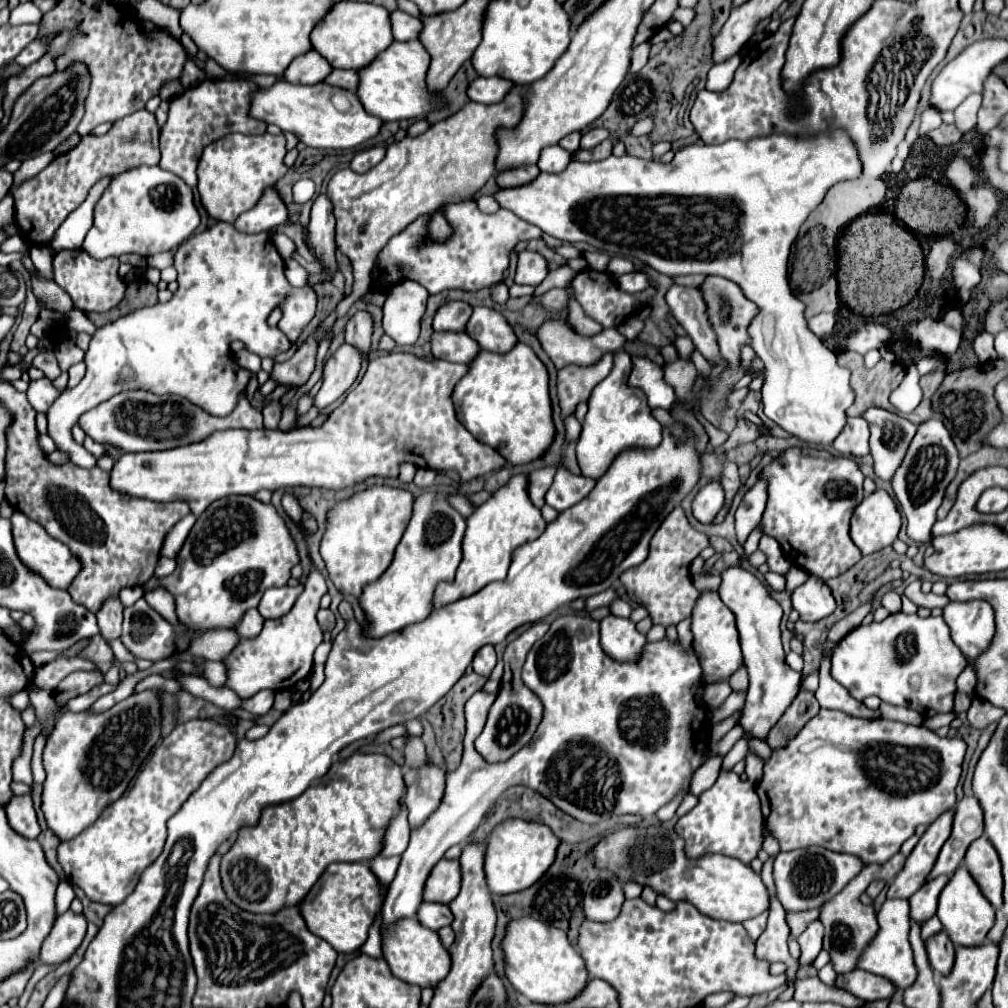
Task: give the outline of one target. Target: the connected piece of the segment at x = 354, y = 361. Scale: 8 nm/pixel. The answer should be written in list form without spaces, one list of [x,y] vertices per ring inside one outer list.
[[[342,344],[326,360],[322,372],[322,386],[314,400],[316,408],[326,408],[354,384],[362,360],[364,360],[364,352],[356,352],[356,348],[352,348],[350,344]]]

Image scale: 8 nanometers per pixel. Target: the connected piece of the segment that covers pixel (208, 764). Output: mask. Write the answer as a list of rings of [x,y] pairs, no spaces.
[[[188,720],[184,724],[178,724],[160,746],[154,748],[154,754],[148,758],[146,766],[136,774],[134,784],[126,796],[104,808],[96,824],[88,828],[88,832],[82,832],[74,840],[62,842],[58,846],[58,862],[62,870],[66,872],[66,878],[70,882],[76,882],[90,900],[116,906],[120,904],[136,886],[142,870],[152,864],[166,842],[166,820],[184,804],[184,800],[200,786],[200,782],[222,762],[230,760],[234,754],[234,736],[228,728],[218,726],[210,720]]]

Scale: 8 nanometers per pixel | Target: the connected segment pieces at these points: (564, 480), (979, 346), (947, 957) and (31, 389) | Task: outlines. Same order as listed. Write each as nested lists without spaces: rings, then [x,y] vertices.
[[[560,468],[556,472],[556,478],[550,490],[546,492],[546,504],[556,508],[558,512],[568,510],[570,506],[578,504],[594,488],[595,484],[596,481],[588,476],[582,476],[582,474],[576,476]]]
[[[982,332],[976,336],[974,340],[974,350],[980,358],[980,362],[988,362],[988,360],[996,360],[996,350],[994,350],[994,336],[988,332]]]
[[[944,930],[926,940],[926,950],[934,972],[946,976],[954,968],[954,944],[948,940]]]
[[[40,378],[40,380],[30,380],[28,382],[26,396],[28,396],[28,402],[32,404],[32,408],[36,412],[46,412],[48,406],[56,400],[58,394],[60,392],[54,388],[50,378]]]

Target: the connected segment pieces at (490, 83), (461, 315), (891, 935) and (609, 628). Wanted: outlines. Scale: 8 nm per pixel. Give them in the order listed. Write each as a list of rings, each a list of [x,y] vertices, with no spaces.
[[[476,78],[470,88],[468,88],[468,96],[472,102],[480,102],[480,104],[494,104],[500,102],[516,84],[512,84],[510,80],[500,80],[500,78]]]
[[[448,302],[434,316],[436,332],[464,332],[472,316],[472,306],[466,302]]]
[[[888,900],[882,906],[882,912],[878,914],[878,924],[880,930],[876,934],[876,938],[870,942],[870,946],[864,950],[858,968],[868,970],[872,974],[890,978],[898,988],[906,990],[908,986],[912,986],[916,982],[918,976],[918,968],[914,964],[914,952],[908,940],[910,934],[910,916],[908,916],[908,902],[906,900]]]
[[[614,614],[600,620],[600,644],[614,660],[636,660],[644,642],[646,636],[636,630],[632,620]]]

